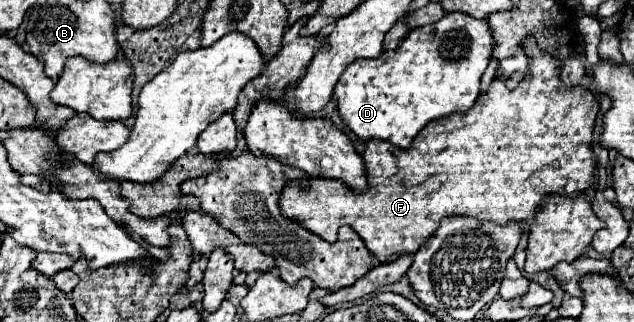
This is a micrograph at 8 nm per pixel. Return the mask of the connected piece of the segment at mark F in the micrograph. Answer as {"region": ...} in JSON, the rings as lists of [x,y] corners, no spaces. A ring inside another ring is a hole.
{"region":[[[528,40],[524,48],[528,56],[528,74],[514,90],[506,88],[506,76],[496,78],[468,112],[430,122],[408,148],[370,140],[362,154],[368,176],[366,192],[354,194],[342,182],[326,178],[310,178],[308,190],[302,190],[298,182],[288,184],[282,192],[284,216],[302,222],[328,242],[334,242],[338,228],[348,224],[380,262],[392,262],[400,254],[416,252],[446,216],[474,216],[498,224],[506,224],[508,220],[530,222],[546,196],[578,196],[594,182],[596,156],[592,152],[592,132],[600,110],[598,98],[584,86],[564,88],[558,78],[558,62],[548,52],[542,52],[536,42]]]}

